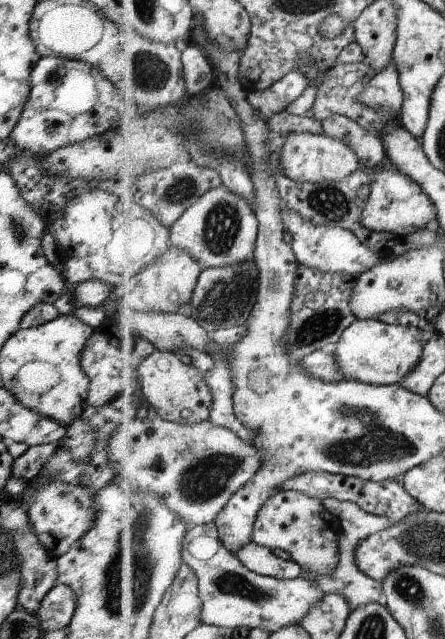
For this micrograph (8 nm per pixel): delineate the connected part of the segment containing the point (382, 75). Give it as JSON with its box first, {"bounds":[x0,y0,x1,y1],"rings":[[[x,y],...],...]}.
{"bounds":[360,57,405,119],"rings":[[[392,57],[392,62],[369,81],[368,87],[360,96],[361,102],[368,107],[388,107],[391,118],[398,119],[405,100],[399,77],[397,63]]]}

